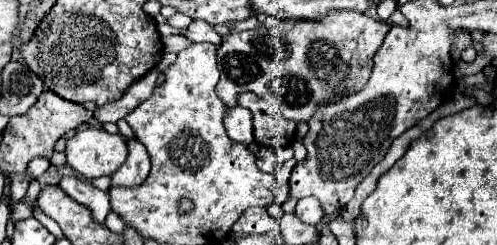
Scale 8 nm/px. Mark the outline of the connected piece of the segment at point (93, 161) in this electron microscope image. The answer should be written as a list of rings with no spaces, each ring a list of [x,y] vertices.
[[[85,128],[67,140],[67,164],[83,178],[93,180],[111,176],[129,156],[121,134],[109,134],[103,128]]]

